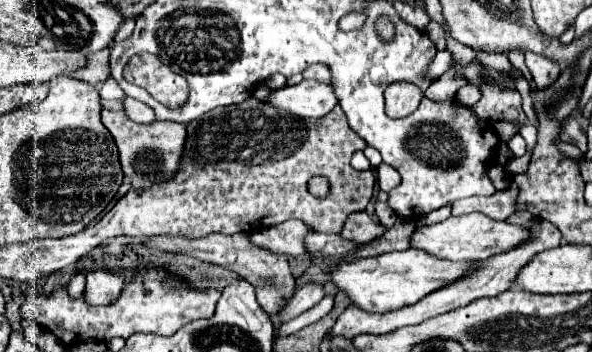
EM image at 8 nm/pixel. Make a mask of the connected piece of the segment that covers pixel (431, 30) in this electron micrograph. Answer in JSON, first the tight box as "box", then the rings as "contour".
{"box":[425,21,447,51],"contour":[[[431,21],[431,23],[427,25],[425,33],[429,35],[429,39],[435,43],[435,47],[437,47],[439,51],[445,49],[445,45],[447,45],[447,33],[445,33],[445,29],[443,29],[437,21]]]}

